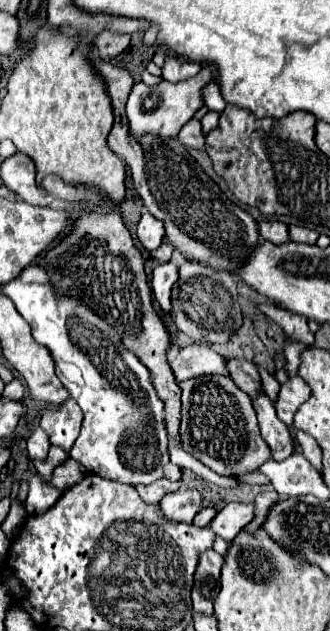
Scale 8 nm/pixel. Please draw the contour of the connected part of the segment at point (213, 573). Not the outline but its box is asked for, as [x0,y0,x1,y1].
[191,550,223,614]

